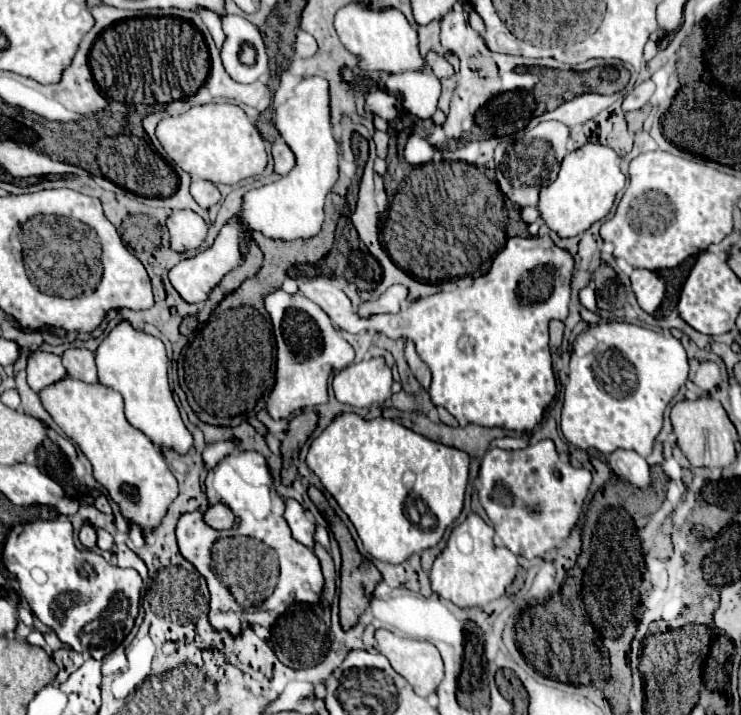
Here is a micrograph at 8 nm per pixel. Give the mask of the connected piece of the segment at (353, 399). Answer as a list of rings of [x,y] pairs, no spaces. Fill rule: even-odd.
[[[373,357],[345,367],[333,379],[333,391],[339,403],[365,409],[373,403],[385,403],[391,399],[391,369],[383,357]]]

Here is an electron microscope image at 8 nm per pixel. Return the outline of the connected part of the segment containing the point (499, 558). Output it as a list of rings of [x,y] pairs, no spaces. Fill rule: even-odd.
[[[469,513],[467,519],[451,531],[445,549],[437,555],[429,571],[431,589],[461,609],[481,607],[499,599],[517,575],[517,555],[505,547],[497,547],[493,535],[495,531],[491,525],[477,513]]]

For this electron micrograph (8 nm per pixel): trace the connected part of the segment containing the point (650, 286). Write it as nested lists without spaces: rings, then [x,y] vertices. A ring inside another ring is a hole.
[[[635,269],[635,273],[631,275],[631,283],[641,309],[653,315],[665,295],[665,285],[659,275],[649,269]]]

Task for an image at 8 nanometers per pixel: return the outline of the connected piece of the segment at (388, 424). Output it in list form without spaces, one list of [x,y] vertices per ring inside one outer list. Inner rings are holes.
[[[341,413],[323,429],[317,439],[313,439],[305,463],[355,525],[365,551],[385,563],[401,563],[409,555],[437,545],[445,529],[459,517],[463,509],[469,455],[455,447],[435,443],[393,419],[375,417],[367,421],[357,413]],[[407,473],[413,473],[413,483],[405,483]]]

